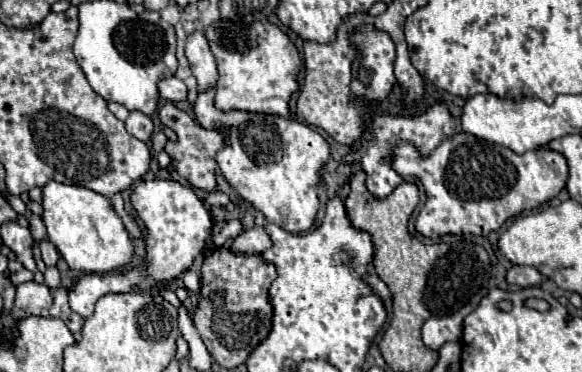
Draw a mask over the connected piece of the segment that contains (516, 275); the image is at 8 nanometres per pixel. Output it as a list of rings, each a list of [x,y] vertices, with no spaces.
[[[513,266],[507,272],[507,282],[517,284],[521,288],[527,288],[527,286],[539,286],[543,282],[543,276],[533,266]]]

